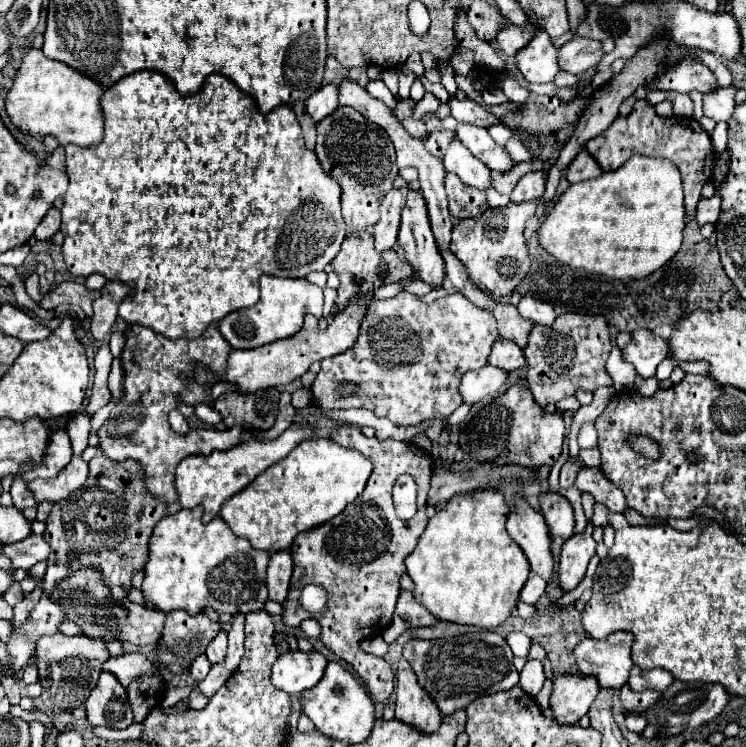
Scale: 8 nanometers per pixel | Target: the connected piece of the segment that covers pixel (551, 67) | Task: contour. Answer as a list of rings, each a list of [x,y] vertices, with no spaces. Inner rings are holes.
[[[537,31],[535,37],[515,55],[517,69],[529,83],[551,83],[559,73],[557,49],[545,31]]]

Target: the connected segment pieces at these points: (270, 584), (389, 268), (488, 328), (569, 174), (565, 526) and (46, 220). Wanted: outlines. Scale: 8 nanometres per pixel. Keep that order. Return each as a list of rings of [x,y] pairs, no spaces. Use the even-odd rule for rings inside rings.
[[[277,551],[271,555],[269,565],[267,565],[267,589],[269,589],[269,599],[283,603],[289,591],[289,579],[291,579],[291,555],[289,551]]]
[[[357,231],[357,233],[351,233],[345,241],[343,241],[343,247],[339,251],[339,255],[331,261],[331,267],[333,271],[339,275],[339,289],[337,289],[337,299],[335,303],[339,307],[347,305],[349,299],[357,293],[367,293],[367,291],[373,291],[381,285],[387,285],[387,283],[397,283],[405,277],[413,277],[413,271],[411,267],[407,267],[407,263],[403,263],[403,257],[395,251],[395,249],[389,249],[389,251],[383,251],[383,253],[377,253],[373,249],[373,235],[369,235],[367,231]],[[353,277],[359,279],[359,285],[353,281]]]
[[[399,293],[397,297],[393,299],[385,299],[385,301],[373,301],[361,321],[361,327],[359,327],[359,339],[355,341],[355,345],[345,351],[345,353],[339,353],[339,355],[333,355],[333,357],[327,357],[321,361],[321,373],[315,377],[313,385],[311,385],[311,395],[313,395],[313,403],[325,411],[329,409],[351,409],[351,407],[363,407],[363,409],[369,409],[373,411],[377,417],[387,417],[389,421],[393,421],[395,425],[419,425],[427,419],[435,419],[435,417],[449,417],[457,407],[459,407],[459,379],[471,371],[471,369],[479,369],[487,363],[487,355],[491,351],[491,343],[495,343],[497,339],[497,323],[495,323],[495,317],[489,313],[489,311],[483,311],[483,309],[477,309],[467,297],[463,297],[461,293],[453,293],[453,295],[447,295],[443,299],[437,299],[433,303],[423,303],[417,295],[411,295],[411,293]],[[341,381],[353,381],[359,385],[359,391],[351,397],[345,397],[345,399],[339,399],[333,389],[337,383]]]
[[[579,151],[565,169],[565,177],[569,183],[579,183],[591,177],[599,177],[601,173],[603,171],[599,171],[599,165],[591,159],[591,155],[587,155],[587,151]]]
[[[547,491],[547,493],[539,495],[539,505],[541,505],[541,513],[549,525],[551,539],[561,537],[563,541],[567,541],[573,535],[573,527],[575,527],[571,503],[563,495]]]
[[[51,207],[47,211],[47,217],[43,217],[43,221],[39,223],[39,227],[35,229],[35,239],[47,241],[53,233],[59,231],[59,225],[61,225],[61,211],[57,207]]]

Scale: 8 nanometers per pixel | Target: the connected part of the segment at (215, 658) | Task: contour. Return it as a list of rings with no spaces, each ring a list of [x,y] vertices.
[[[221,631],[221,633],[209,643],[205,655],[207,655],[207,659],[215,665],[215,663],[223,663],[223,661],[225,661],[225,653],[227,653],[227,633]]]

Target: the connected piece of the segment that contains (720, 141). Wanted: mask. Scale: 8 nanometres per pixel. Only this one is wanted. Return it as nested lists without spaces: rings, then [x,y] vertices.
[[[717,123],[717,127],[711,133],[711,139],[715,143],[715,151],[719,151],[719,153],[725,151],[725,147],[727,147],[727,125]]]

